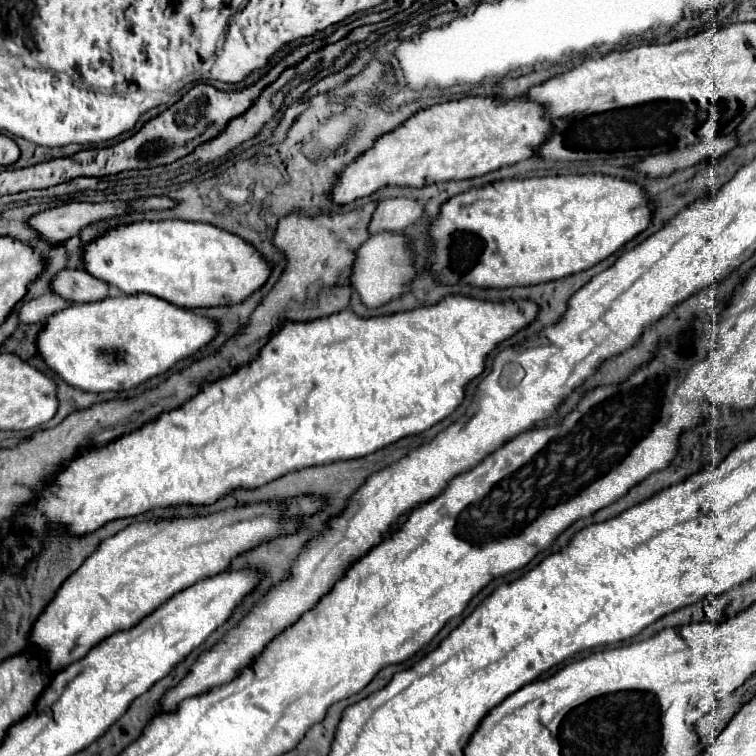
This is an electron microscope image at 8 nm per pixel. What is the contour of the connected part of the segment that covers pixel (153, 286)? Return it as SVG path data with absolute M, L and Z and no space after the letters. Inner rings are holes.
M160 220L160 222L132 222L106 230L96 240L82 248L84 270L102 282L120 288L124 294L146 292L172 302L180 308L210 308L222 304L238 304L246 300L254 290L258 290L270 276L270 264L242 238L202 222L180 222L180 220Z

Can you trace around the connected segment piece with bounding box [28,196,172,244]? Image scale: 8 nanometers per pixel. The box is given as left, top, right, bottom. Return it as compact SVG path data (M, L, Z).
M154 196L154 198L146 198L146 200L134 200L134 202L104 202L104 204L88 204L88 202L70 202L64 206L56 206L56 208L48 208L42 210L34 216L28 218L28 226L38 232L38 236L42 240L48 240L52 244L60 244L64 240L68 240L70 236L78 234L84 226L96 222L96 220L104 220L104 218L112 218L118 214L126 214L130 210L160 210L160 208L172 208L172 200L168 200L166 196Z

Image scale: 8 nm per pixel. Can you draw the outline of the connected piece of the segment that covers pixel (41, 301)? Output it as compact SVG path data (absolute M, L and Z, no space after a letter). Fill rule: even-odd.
M52 292L42 294L30 302L22 304L22 310L18 312L18 318L22 324L42 324L48 316L54 312L70 306L68 300L62 300L60 296L54 296Z

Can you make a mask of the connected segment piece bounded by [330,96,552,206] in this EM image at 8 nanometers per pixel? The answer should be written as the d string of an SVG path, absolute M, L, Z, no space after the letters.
M464 98L416 112L400 128L384 134L374 146L350 162L334 180L330 200L338 206L370 196L386 186L422 188L436 182L466 180L502 166L532 158L550 132L544 110L536 102Z

